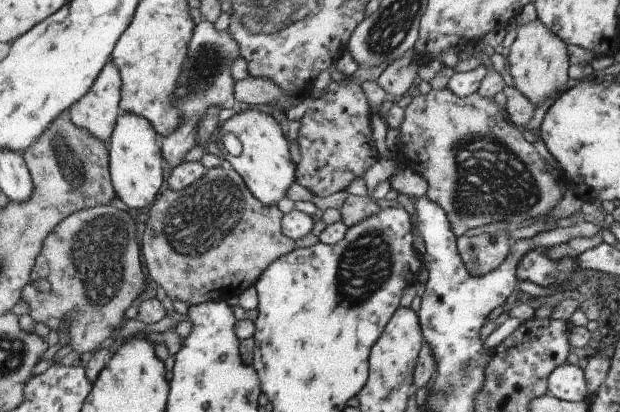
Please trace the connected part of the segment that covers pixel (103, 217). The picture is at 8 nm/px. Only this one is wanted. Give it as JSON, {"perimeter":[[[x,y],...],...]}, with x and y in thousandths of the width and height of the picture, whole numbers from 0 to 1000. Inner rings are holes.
{"perimeter":[[[153,498],[108,522],[71,578],[47,663],[48,680],[34,701],[29,752],[45,762],[53,779],[66,782],[90,803],[95,777],[108,762],[115,777],[110,835],[116,850],[126,857],[156,850],[165,840],[166,825],[182,816],[185,801],[202,779],[198,755],[232,697],[221,597],[218,541],[203,510],[192,510],[182,498]],[[56,680],[76,680],[82,694],[79,709],[56,704]]]}

